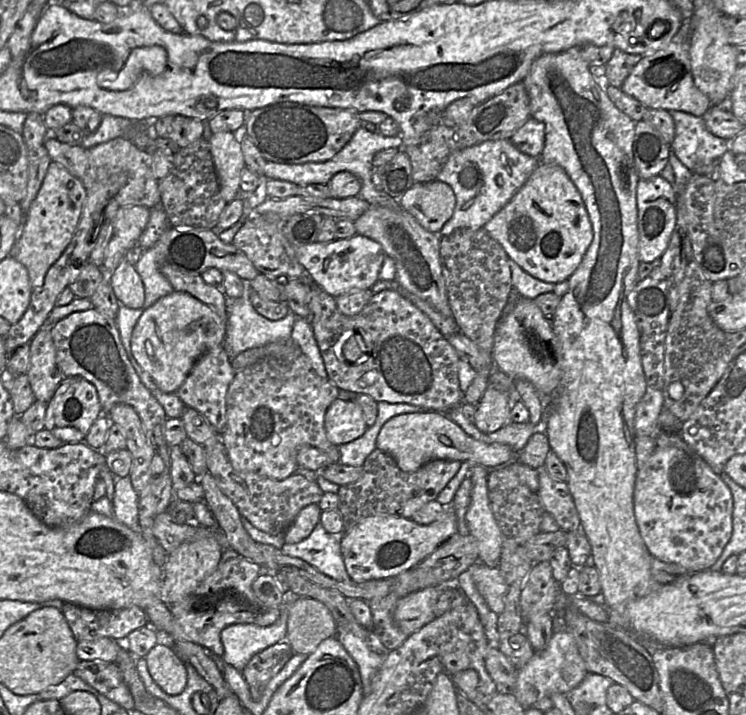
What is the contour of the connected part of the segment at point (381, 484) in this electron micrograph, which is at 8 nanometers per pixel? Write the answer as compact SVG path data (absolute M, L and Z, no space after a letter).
M375 449L365 459L360 478L353 483L340 486L337 492L337 510L343 520L344 532L374 515L390 514L411 519L416 511L436 499L460 466L459 460L433 459L414 472L404 472L390 455Z

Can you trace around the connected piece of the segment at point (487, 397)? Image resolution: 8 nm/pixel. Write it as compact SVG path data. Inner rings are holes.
M488 385L479 403L473 424L483 433L491 433L508 423L512 407L506 394Z

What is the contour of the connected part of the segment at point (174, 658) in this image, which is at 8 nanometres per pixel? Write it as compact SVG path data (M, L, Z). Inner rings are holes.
M156 644L144 658L151 677L166 693L178 695L185 689L187 671L173 649Z

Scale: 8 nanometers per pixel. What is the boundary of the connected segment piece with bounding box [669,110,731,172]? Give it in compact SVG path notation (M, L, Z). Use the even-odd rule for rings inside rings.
M671 110L675 123L675 136L670 148L692 172L696 164L712 165L730 149L730 141L712 134L701 116Z

